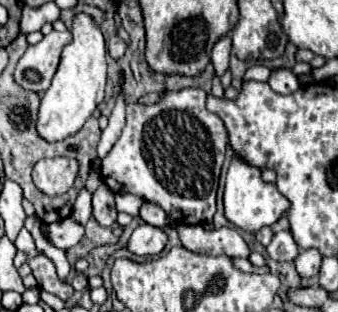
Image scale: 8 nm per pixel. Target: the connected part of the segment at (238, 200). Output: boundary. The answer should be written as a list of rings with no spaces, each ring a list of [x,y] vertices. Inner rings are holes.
[[[233,158],[231,166],[229,166],[223,202],[225,202],[225,218],[231,224],[235,224],[237,228],[251,232],[251,234],[257,232],[261,226],[275,224],[279,220],[279,216],[283,216],[289,208],[287,198],[275,188],[275,184],[265,184],[261,180],[261,170],[241,162],[239,158]]]

